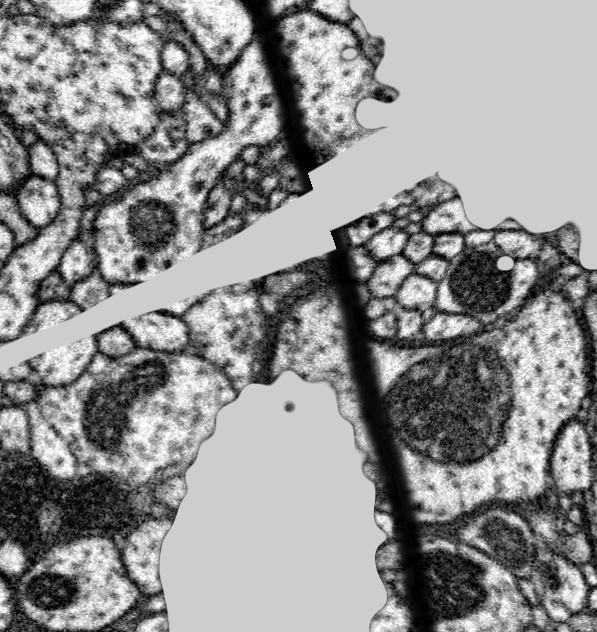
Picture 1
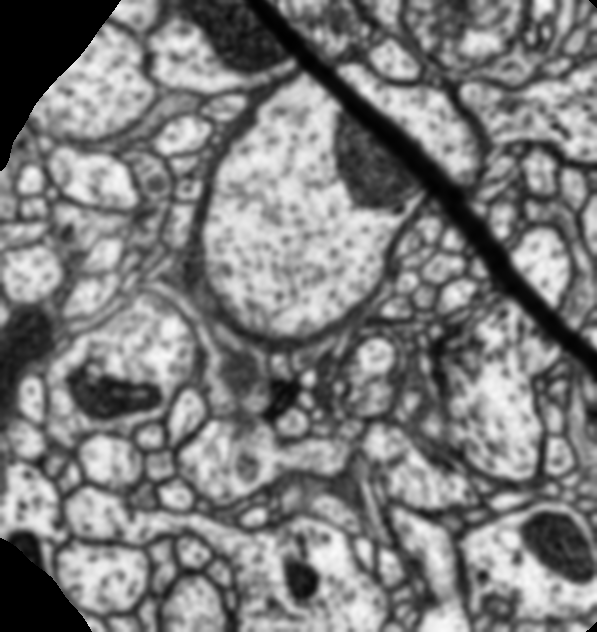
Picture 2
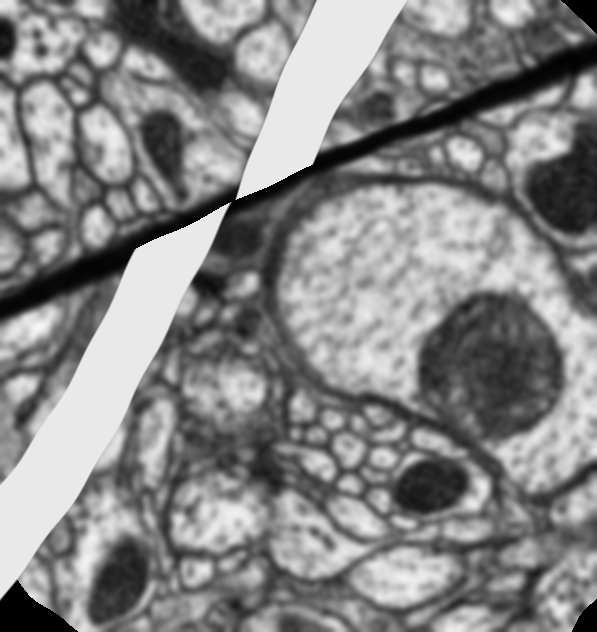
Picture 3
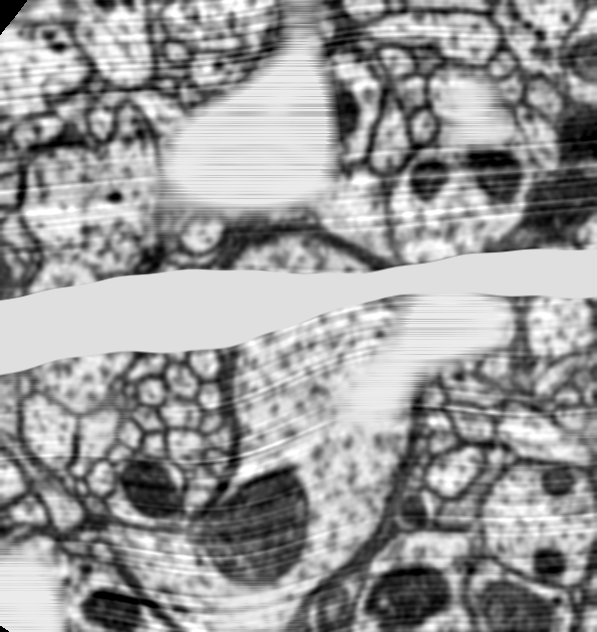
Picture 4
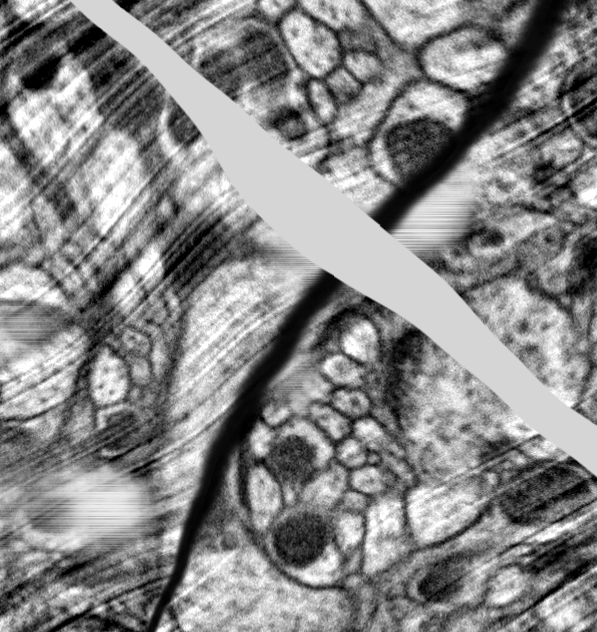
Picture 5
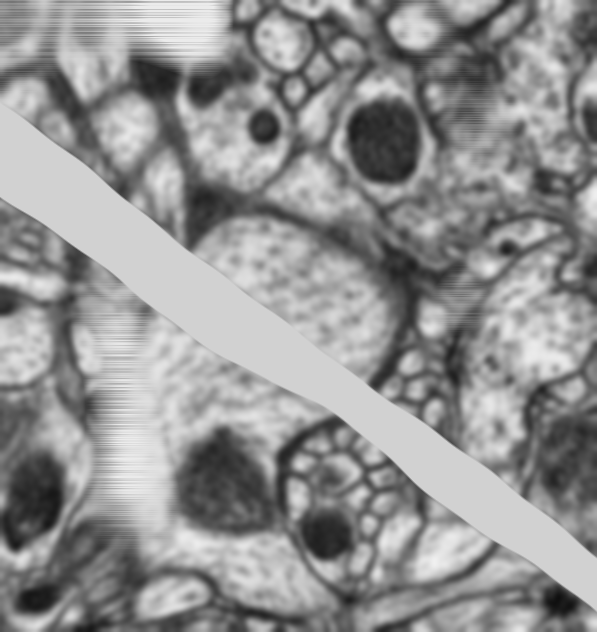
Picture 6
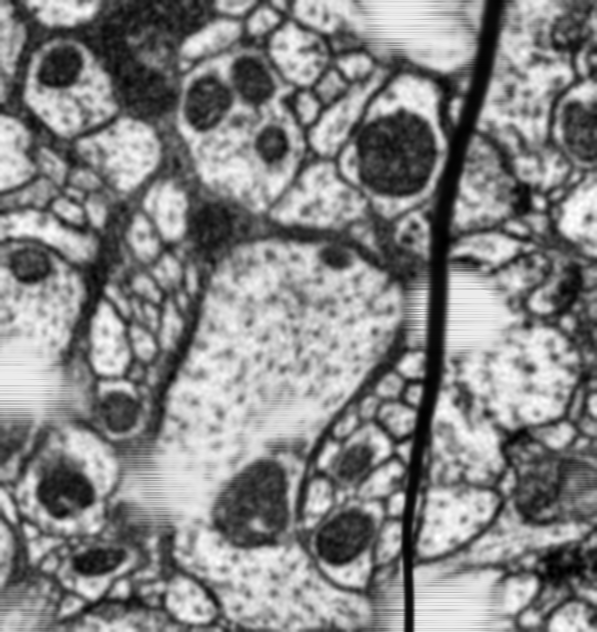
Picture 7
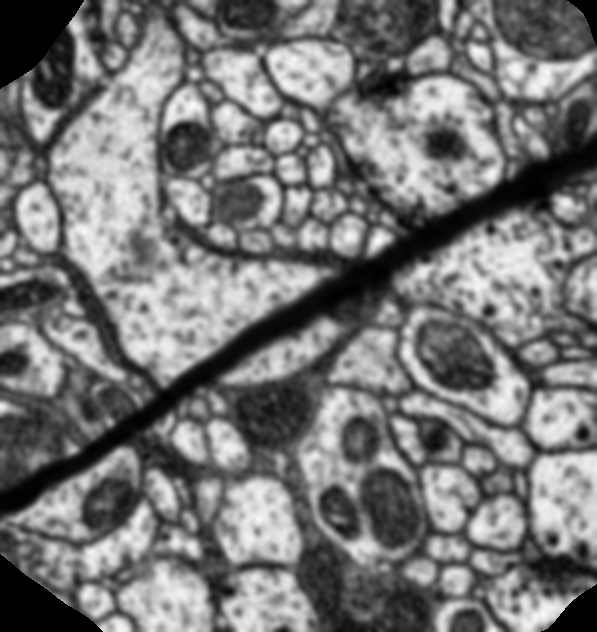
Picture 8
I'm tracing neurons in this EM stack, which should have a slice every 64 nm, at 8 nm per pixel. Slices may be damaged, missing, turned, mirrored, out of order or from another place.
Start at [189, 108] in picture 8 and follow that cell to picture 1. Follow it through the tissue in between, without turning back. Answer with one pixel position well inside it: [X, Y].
[478, 280]

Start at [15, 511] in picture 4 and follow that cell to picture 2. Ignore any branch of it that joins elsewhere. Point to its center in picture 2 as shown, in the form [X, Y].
[574, 190]

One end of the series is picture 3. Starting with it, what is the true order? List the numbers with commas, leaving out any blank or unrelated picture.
3, 2, 1, 4, 6, 7, 5, 8

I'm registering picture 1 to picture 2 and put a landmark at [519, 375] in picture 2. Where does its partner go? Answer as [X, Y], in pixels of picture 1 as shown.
[366, 85]

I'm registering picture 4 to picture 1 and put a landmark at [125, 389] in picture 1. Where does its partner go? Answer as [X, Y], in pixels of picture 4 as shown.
[455, 167]

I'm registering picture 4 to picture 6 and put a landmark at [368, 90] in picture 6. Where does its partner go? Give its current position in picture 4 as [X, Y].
[361, 78]

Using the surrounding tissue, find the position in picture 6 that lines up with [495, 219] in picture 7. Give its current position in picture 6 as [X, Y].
[531, 205]

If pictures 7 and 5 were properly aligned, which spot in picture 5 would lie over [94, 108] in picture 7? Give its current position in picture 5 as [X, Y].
[74, 120]

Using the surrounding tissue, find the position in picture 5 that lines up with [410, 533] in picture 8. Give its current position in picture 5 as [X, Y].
[260, 32]

